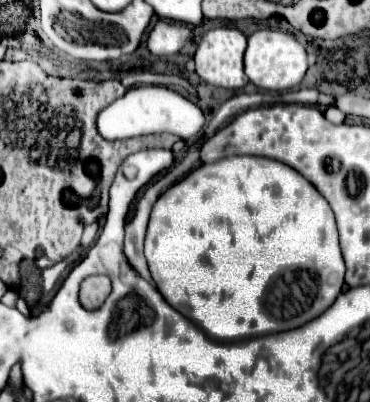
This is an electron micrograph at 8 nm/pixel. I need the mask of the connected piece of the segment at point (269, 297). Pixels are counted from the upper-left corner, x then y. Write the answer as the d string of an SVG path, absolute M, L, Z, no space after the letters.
M229 156L213 164L201 164L199 168L189 172L183 180L179 180L169 190L165 190L155 202L151 212L151 220L145 236L145 258L151 276L157 284L157 290L163 294L163 298L185 318L197 322L197 326L203 328L203 332L213 340L253 338L253 336L265 336L265 334L285 332L303 326L309 320L323 314L337 300L345 284L345 262L341 256L339 236L337 236L337 226L331 206L317 192L317 188L307 178L303 178L297 170L281 164L279 160L261 158L261 156Z

